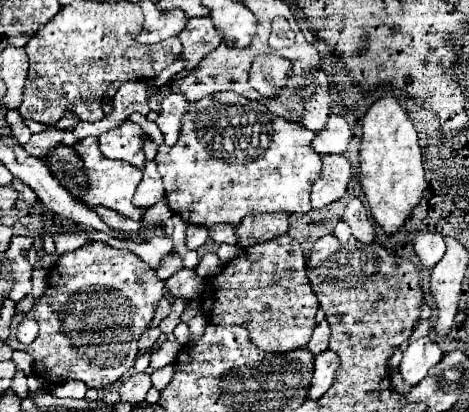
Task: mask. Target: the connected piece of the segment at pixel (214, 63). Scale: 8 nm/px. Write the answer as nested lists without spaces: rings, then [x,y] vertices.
[[[222,43],[208,57],[204,57],[200,67],[196,71],[192,71],[186,79],[170,81],[170,91],[178,91],[178,93],[186,95],[188,101],[196,101],[196,99],[202,99],[204,95],[223,91],[235,91],[247,99],[258,99],[260,101],[262,99],[260,94],[256,93],[254,89],[250,89],[248,72],[250,71],[250,65],[252,65],[252,57],[246,53],[246,49],[244,51],[242,49],[230,49]]]

